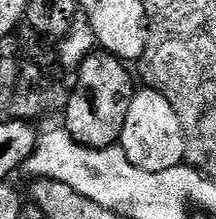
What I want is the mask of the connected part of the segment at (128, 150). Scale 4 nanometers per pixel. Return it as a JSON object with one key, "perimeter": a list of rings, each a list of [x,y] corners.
{"perimeter":[[[142,87],[134,91],[131,110],[127,110],[127,122],[123,122],[119,147],[132,164],[139,166],[139,170],[162,172],[180,168],[186,163],[185,135],[179,114],[175,114],[171,102],[167,102],[167,98],[163,98],[157,89]]]}

